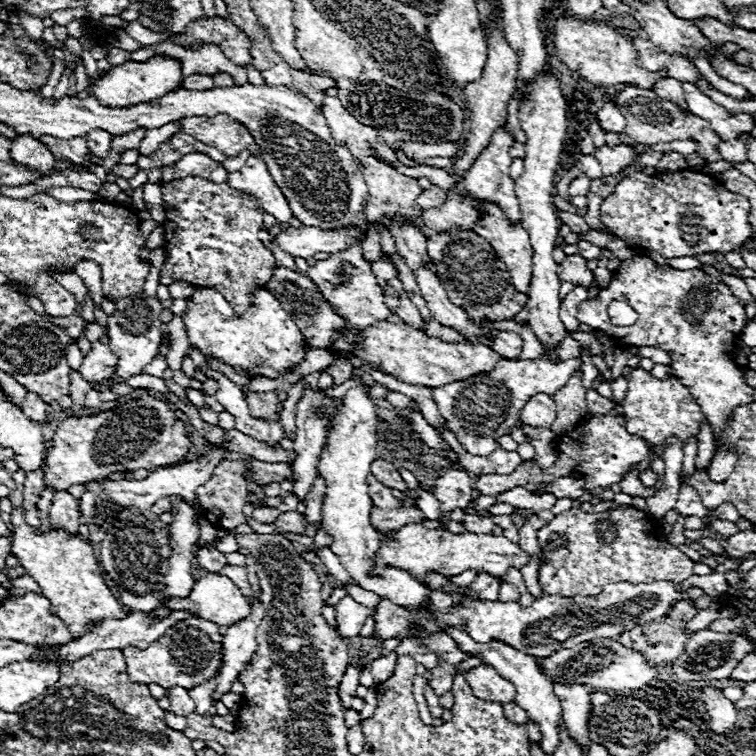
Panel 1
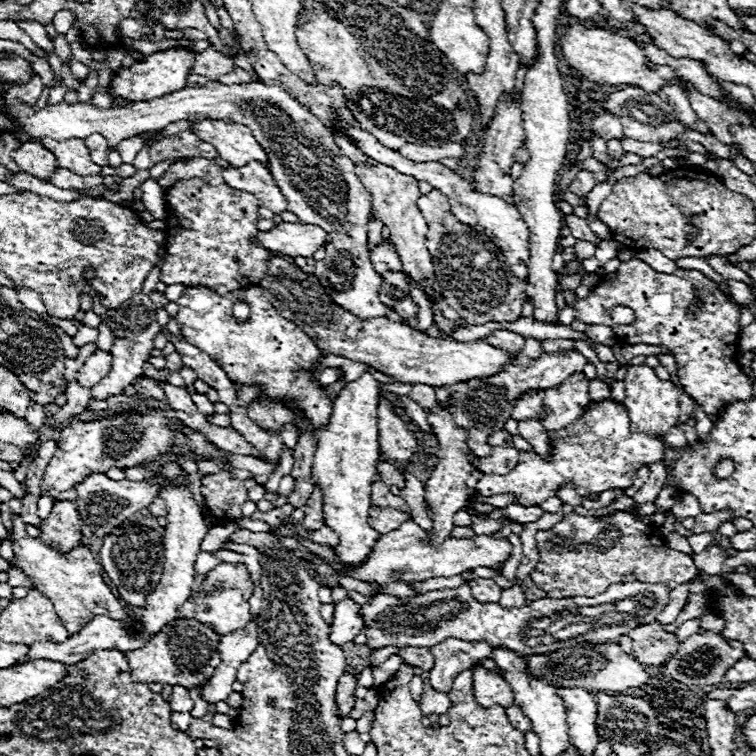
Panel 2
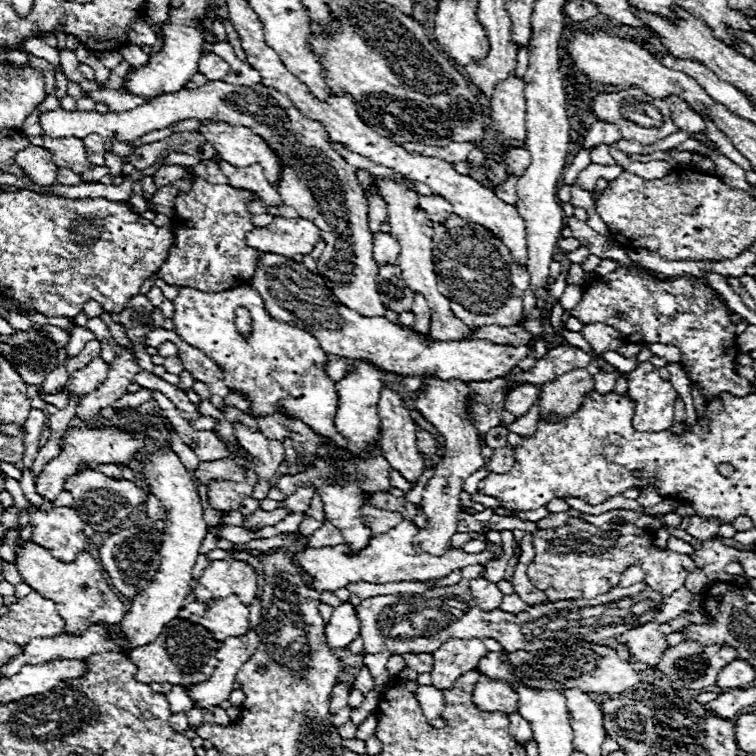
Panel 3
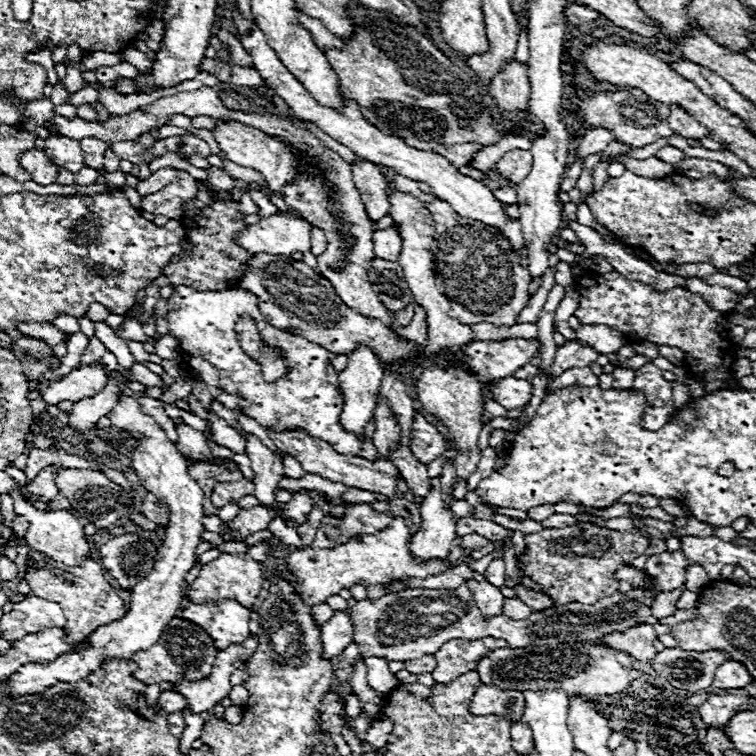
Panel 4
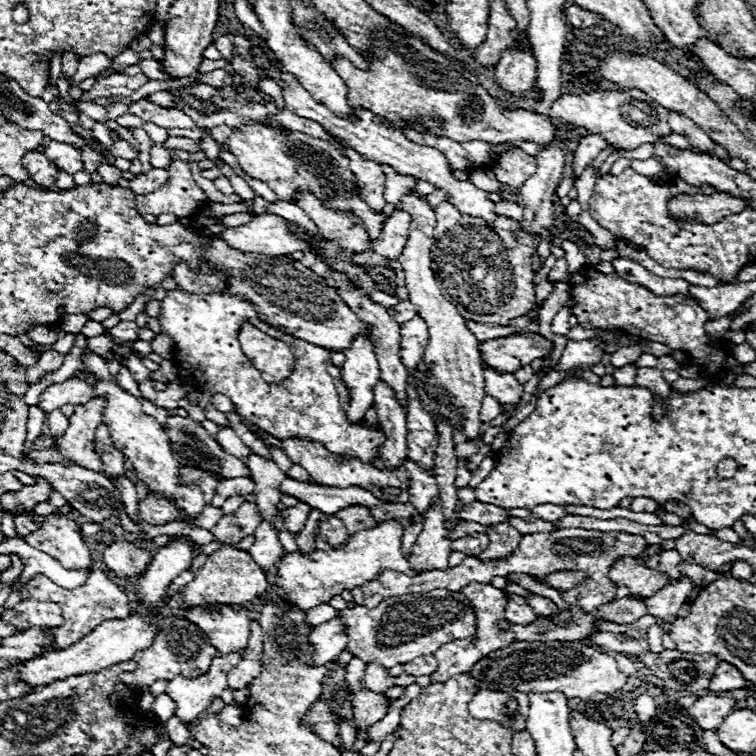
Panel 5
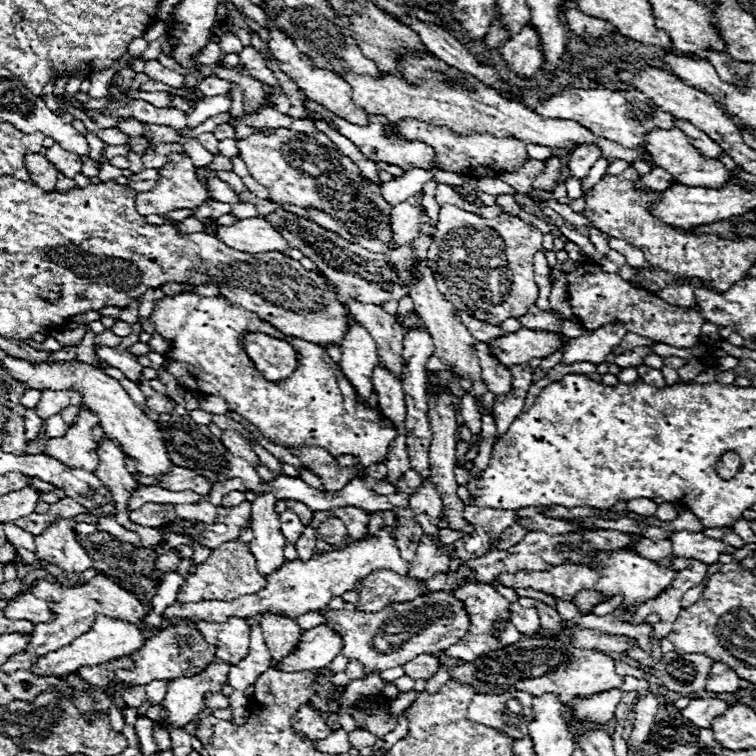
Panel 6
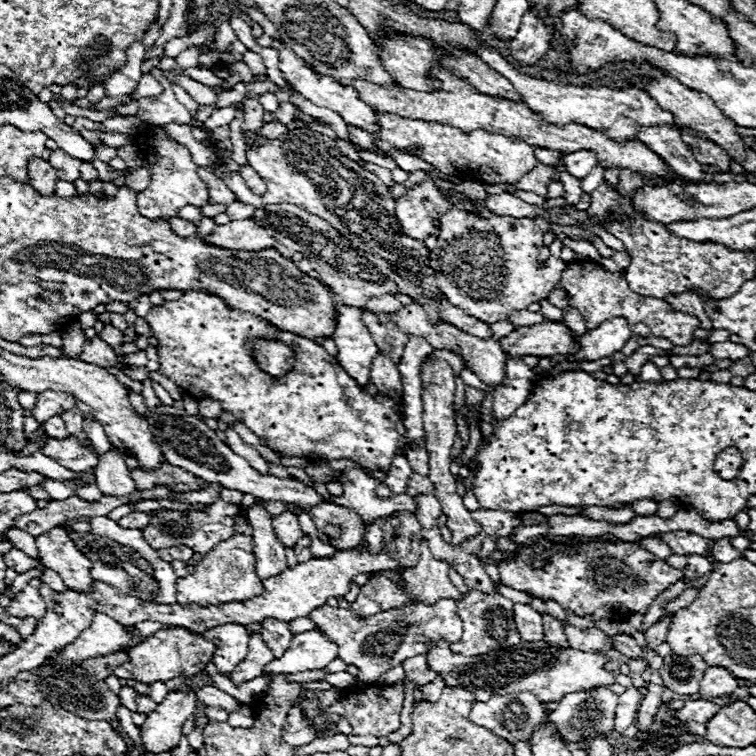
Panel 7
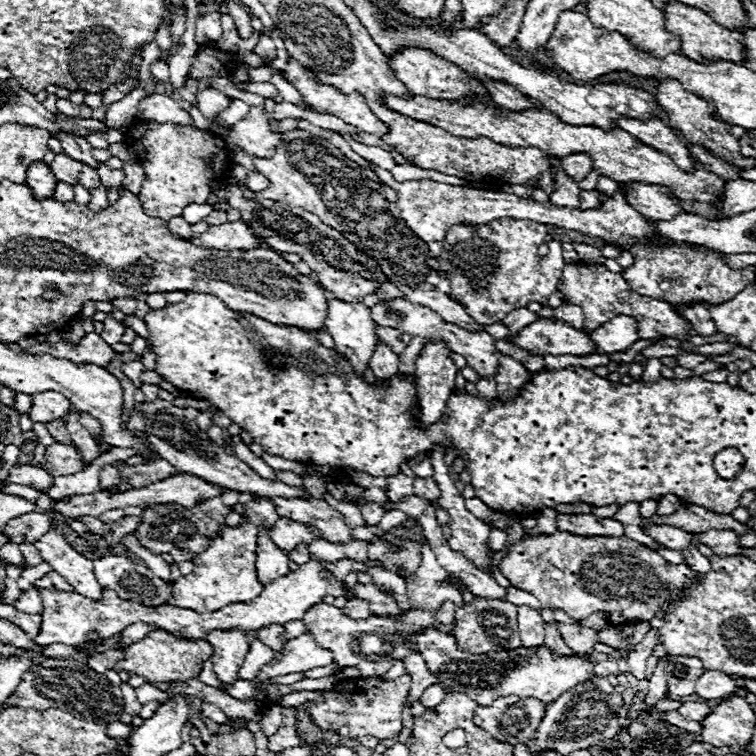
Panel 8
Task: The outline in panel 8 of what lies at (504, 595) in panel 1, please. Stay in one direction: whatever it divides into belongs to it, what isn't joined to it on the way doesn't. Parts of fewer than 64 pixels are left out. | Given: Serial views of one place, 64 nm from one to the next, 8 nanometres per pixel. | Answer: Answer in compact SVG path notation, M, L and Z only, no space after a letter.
M518 606L518 632L526 648L544 644L544 620L540 612L530 606Z

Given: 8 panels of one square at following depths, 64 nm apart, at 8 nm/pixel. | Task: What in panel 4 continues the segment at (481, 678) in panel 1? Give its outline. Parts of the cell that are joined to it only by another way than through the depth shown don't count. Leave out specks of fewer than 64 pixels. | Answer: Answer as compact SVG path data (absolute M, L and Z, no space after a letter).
M480 684L472 696L470 710L476 716L504 714L504 718L520 720L524 708L524 696L518 690L502 690L494 684Z

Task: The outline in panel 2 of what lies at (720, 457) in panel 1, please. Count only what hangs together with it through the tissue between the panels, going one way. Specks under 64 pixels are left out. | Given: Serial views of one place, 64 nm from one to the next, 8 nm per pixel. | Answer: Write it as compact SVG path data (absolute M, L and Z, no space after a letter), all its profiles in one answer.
M720 460L714 466L714 476L718 476L718 478L728 478L732 472L734 472L734 462L732 460Z

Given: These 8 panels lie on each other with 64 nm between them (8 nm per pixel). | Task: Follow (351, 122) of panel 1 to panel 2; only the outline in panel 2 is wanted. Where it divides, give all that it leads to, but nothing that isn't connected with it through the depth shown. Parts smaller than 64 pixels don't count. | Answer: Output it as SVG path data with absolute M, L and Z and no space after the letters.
M336 130L334 138L336 138L334 142L338 144L338 148L346 156L350 156L350 160L356 164L358 176L362 176L362 182L370 190L370 194L372 194L372 216L380 218L382 224L390 230L390 238L394 240L394 246L398 248L398 256L402 260L402 272L408 274L420 288L422 288L422 278L428 278L432 284L436 284L432 256L426 250L428 224L426 224L420 208L416 206L416 200L420 196L418 180L414 180L412 176L402 176L400 172L396 172L390 166L372 162L364 152L358 152L358 146L354 144L354 140L350 140L350 136L346 136L344 130Z

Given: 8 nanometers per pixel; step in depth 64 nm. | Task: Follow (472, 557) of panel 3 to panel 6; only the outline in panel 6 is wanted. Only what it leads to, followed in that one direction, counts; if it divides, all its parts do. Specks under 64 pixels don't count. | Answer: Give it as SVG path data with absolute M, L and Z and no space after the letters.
M380 528L374 536L366 534L362 540L348 544L346 548L332 550L332 552L316 552L310 560L284 560L282 568L278 572L272 572L266 576L266 588L258 592L258 596L242 596L242 600L230 600L230 602L198 602L198 604L178 604L174 602L164 610L166 618L176 620L190 620L192 616L200 620L210 622L224 622L230 616L238 618L252 618L262 612L274 612L274 614L286 614L286 616L302 616L310 610L318 610L328 606L330 598L342 596L348 590L356 588L356 580L364 580L374 570L392 570L398 574L408 572L408 562L400 558L396 540L390 532L390 528Z

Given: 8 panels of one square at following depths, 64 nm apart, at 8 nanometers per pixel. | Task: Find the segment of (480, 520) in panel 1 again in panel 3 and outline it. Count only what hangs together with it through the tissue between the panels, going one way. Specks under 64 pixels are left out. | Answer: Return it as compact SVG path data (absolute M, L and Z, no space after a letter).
M492 516L492 520L486 522L486 532L488 530L524 530L524 532L534 532L536 530L536 524L532 522L524 522L524 520L518 520L518 518L512 518L512 516Z

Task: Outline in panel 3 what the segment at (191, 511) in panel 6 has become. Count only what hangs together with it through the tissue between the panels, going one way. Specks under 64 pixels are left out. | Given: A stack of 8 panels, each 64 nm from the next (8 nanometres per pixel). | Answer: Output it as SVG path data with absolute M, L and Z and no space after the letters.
M222 524L222 538L234 542L234 544L242 544L242 542L250 542L250 540L256 540L256 532L250 532L250 530L244 530L240 526L226 526Z

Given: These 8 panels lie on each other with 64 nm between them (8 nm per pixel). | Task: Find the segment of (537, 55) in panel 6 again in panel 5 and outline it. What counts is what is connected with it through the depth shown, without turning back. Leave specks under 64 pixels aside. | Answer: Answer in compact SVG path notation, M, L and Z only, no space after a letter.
M526 46L524 50L510 48L502 54L494 72L494 80L506 94L524 96L534 86L534 70L536 60L530 46Z

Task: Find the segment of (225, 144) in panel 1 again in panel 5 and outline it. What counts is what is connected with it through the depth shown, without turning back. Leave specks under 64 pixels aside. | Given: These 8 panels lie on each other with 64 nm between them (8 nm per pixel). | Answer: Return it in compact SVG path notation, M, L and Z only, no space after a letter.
M260 124L252 126L234 126L232 134L224 142L238 160L238 164L248 172L252 178L266 182L280 200L292 200L296 194L294 190L310 188L318 198L322 198L328 206L344 210L352 208L358 218L366 222L368 234L374 240L382 230L382 214L372 214L368 206L360 200L356 190L356 182L348 168L348 158L342 156L334 146L324 140L312 138L302 132L278 132Z

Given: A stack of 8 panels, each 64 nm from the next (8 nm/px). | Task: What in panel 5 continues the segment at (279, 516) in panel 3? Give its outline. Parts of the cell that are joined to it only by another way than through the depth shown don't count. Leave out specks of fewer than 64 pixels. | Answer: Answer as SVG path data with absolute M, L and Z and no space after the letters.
M244 502L234 514L222 516L220 522L212 528L212 534L216 536L218 542L228 542L228 544L238 544L242 538L252 536L262 522L262 516L254 504Z

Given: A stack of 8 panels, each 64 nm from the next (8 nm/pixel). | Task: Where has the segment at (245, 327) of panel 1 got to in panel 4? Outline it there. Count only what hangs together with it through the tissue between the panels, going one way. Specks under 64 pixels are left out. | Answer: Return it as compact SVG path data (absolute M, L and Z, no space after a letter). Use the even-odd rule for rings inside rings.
M176 286L174 288L174 294L168 298L168 306L170 306L170 312L166 316L168 324L170 324L170 336L174 336L182 350L186 354L194 354L194 356L202 356L204 360L208 360L210 364L214 364L220 372L220 386L224 392L228 394L234 394L238 398L242 398L242 408L240 412L244 412L246 416L254 418L258 424L262 426L270 426L270 428L302 428L306 430L310 436L314 438L322 438L326 440L336 452L340 454L358 454L362 450L362 442L356 440L354 434L348 434L342 430L340 422L338 422L338 416L342 412L342 392L338 388L338 376L330 364L330 352L310 340L306 340L304 336L300 334L292 334L292 332L286 332L286 330L280 330L276 326L272 326L270 322L264 320L260 308L258 308L258 296L254 296L252 292L246 292L242 288L234 288L234 290L222 290L222 292L198 292L194 288L188 288L188 286ZM248 312L254 322L256 322L256 328L260 332L260 338L270 346L270 348L276 348L282 352L284 360L286 360L286 366L288 366L288 372L278 378L276 382L266 382L262 378L262 370L260 370L260 364L256 360L252 360L240 346L238 342L238 334L234 330L234 324L236 320L240 318L240 314Z

